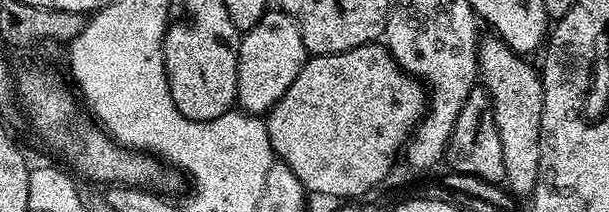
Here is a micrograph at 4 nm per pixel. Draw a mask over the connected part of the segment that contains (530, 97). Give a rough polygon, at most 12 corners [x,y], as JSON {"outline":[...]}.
{"outline":[[494,35],[479,42],[517,196],[539,184],[543,78]]}

